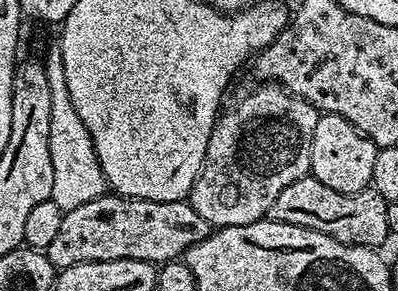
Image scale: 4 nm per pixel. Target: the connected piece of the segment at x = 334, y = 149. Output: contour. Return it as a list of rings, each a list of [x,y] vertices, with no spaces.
[[[320,114],[317,129],[313,129],[311,146],[311,170],[321,185],[337,189],[337,193],[357,193],[371,187],[373,161],[377,161],[377,148],[373,140],[365,137],[345,117]]]

